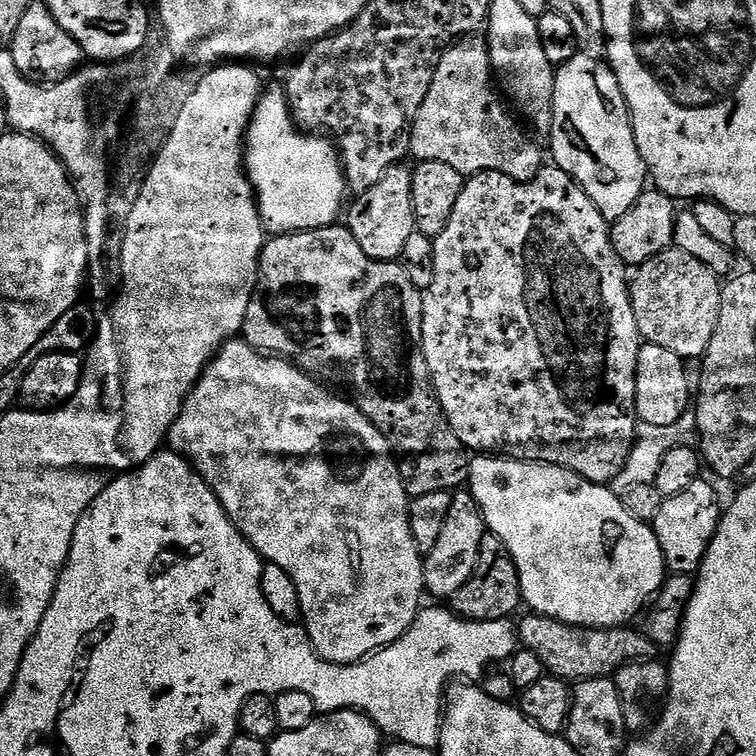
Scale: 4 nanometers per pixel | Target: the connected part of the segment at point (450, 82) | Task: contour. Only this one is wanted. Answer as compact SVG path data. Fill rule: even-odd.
M473 34L462 36L456 43L449 44L440 53L434 70L434 82L430 82L430 94L426 94L426 102L422 102L422 110L418 110L418 118L412 127L411 155L416 155L417 161L446 162L446 166L454 166L454 170L463 172L465 177L475 176L478 172L497 172L521 182L533 180L545 167L546 156L544 160L539 146L524 133L525 125L515 115L512 117L508 113L509 105L502 96L500 101L499 95L501 93L494 83L487 39L483 35Z

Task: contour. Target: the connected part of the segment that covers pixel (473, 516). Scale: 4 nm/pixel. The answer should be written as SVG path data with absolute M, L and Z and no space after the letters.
M457 491L450 502L450 514L446 514L442 534L438 534L438 542L434 542L434 550L430 550L424 556L425 593L429 597L455 598L458 590L462 590L462 586L466 586L466 582L470 582L470 578L478 566L480 548L485 542L486 525L478 502L472 496L471 491Z

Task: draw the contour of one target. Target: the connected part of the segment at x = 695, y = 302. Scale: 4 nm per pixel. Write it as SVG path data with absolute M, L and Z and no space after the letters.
M674 246L639 265L631 277L630 291L634 322L638 322L641 341L644 344L662 346L662 350L671 350L684 361L703 357L705 350L710 346L710 338L714 338L714 326L718 326L721 287L721 277L702 266L702 262L696 261L691 254L686 254Z

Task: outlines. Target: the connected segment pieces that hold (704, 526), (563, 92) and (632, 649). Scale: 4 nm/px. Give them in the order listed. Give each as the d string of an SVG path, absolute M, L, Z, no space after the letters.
M701 478L682 490L682 494L666 496L662 502L662 510L658 510L658 518L650 521L654 534L658 538L658 546L662 546L664 567L672 574L692 576L699 573L704 555L720 525L722 503L716 488Z
M577 54L570 62L559 65L555 69L554 98L552 99L552 156L555 167L561 168L576 185L582 189L598 206L604 219L615 222L638 202L638 198L646 190L649 179L648 169L642 162L642 154L638 154L638 146L634 142L632 118L628 114L628 103L622 94L622 86L618 86L618 78L611 67L603 59L594 56Z
M528 614L518 624L518 640L523 647L538 654L545 673L557 676L559 680L579 682L603 676L615 677L616 670L635 660L650 660L657 655L656 643L649 640L643 631L635 627L622 628L579 628L573 624L563 624L554 618Z

